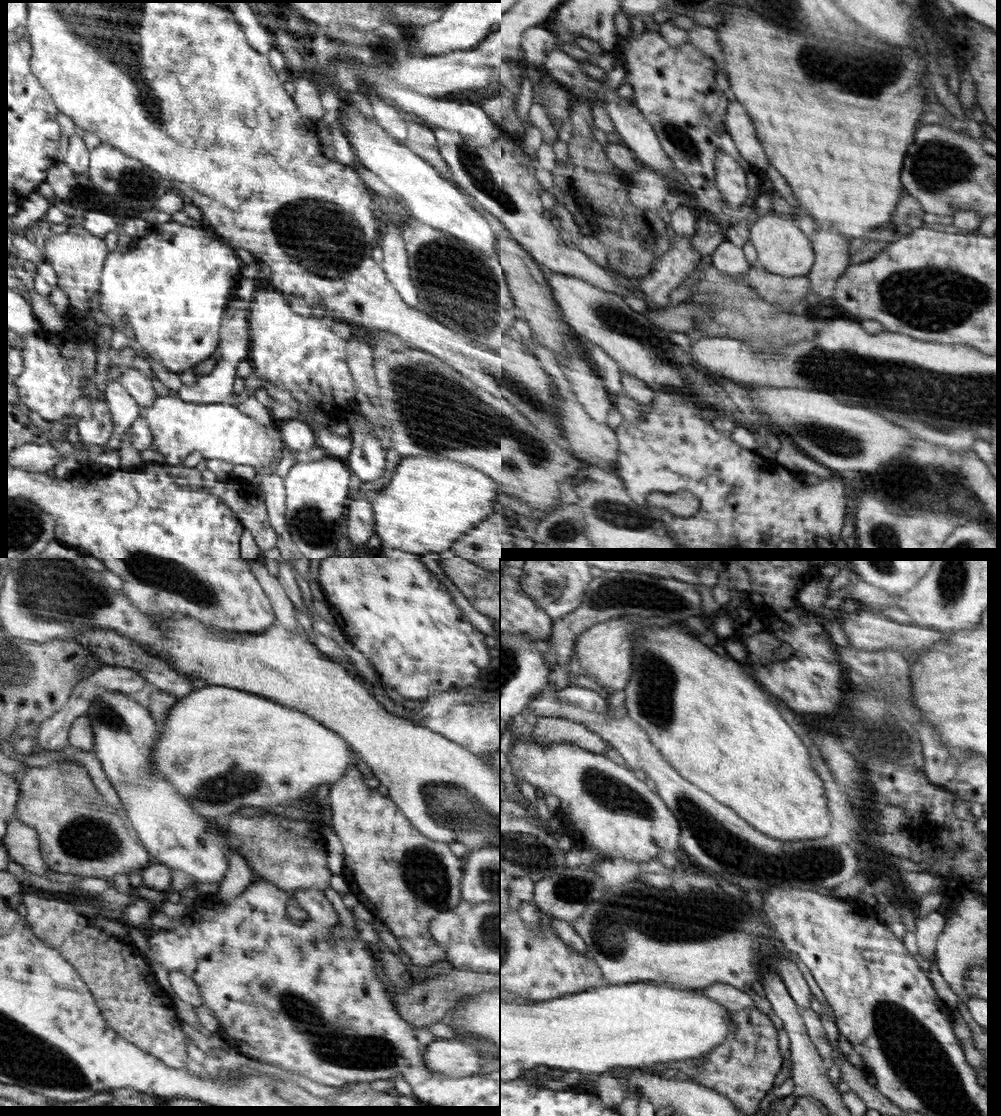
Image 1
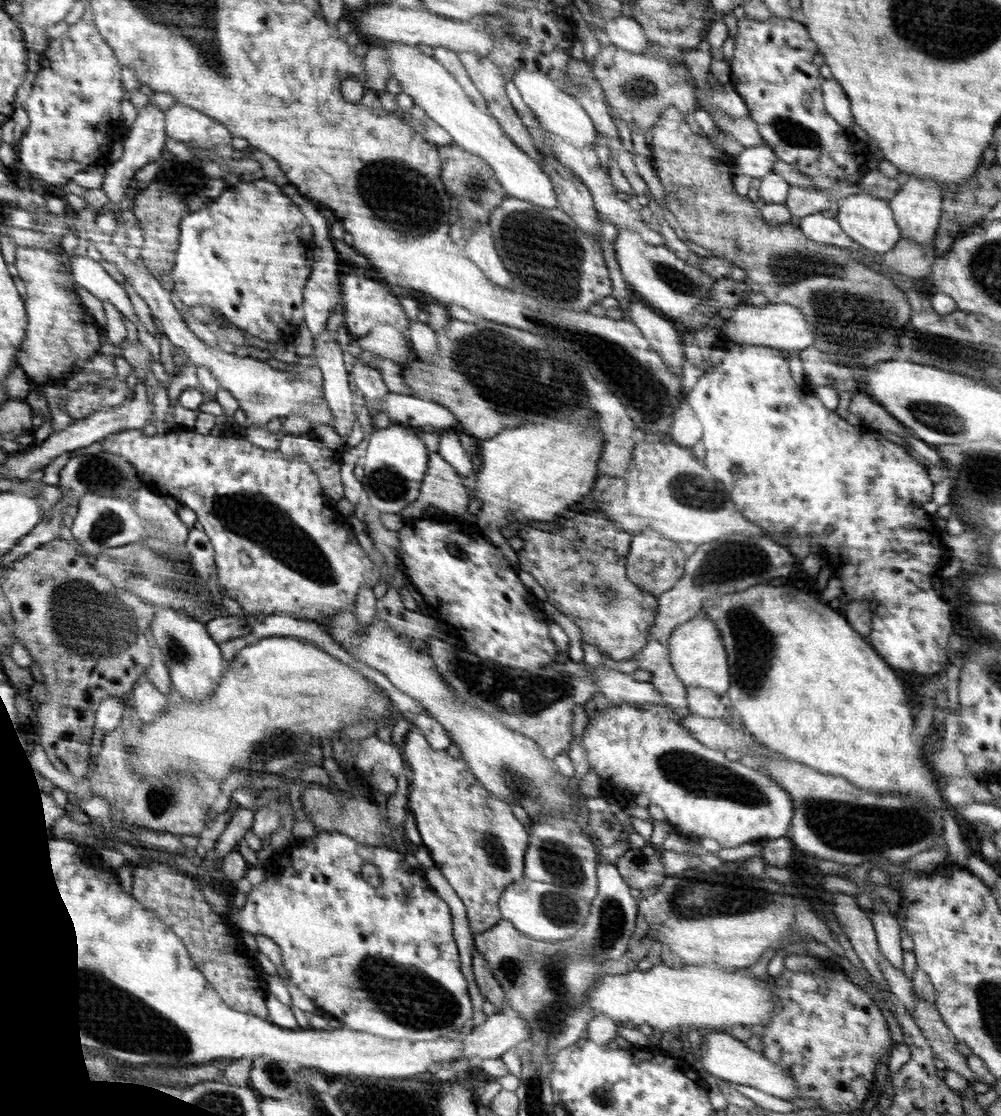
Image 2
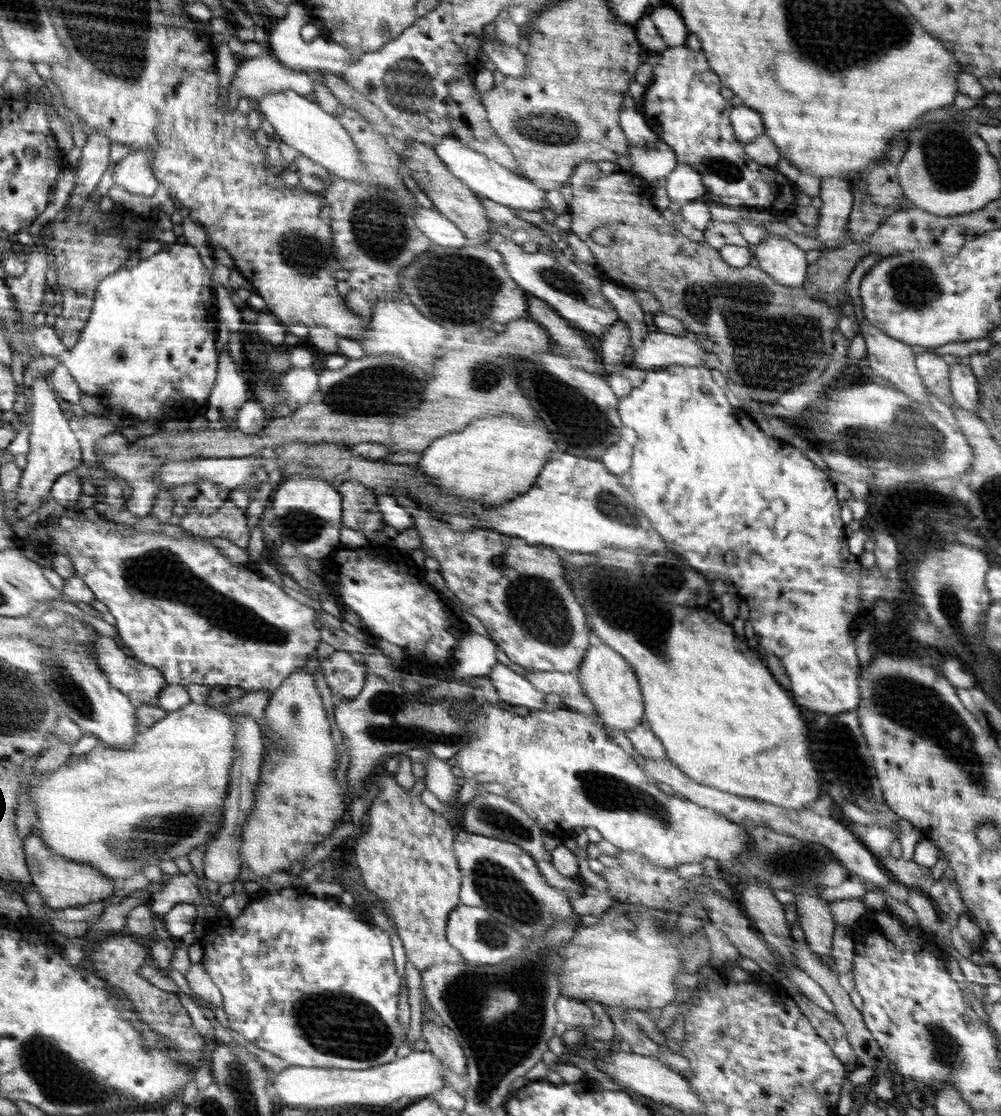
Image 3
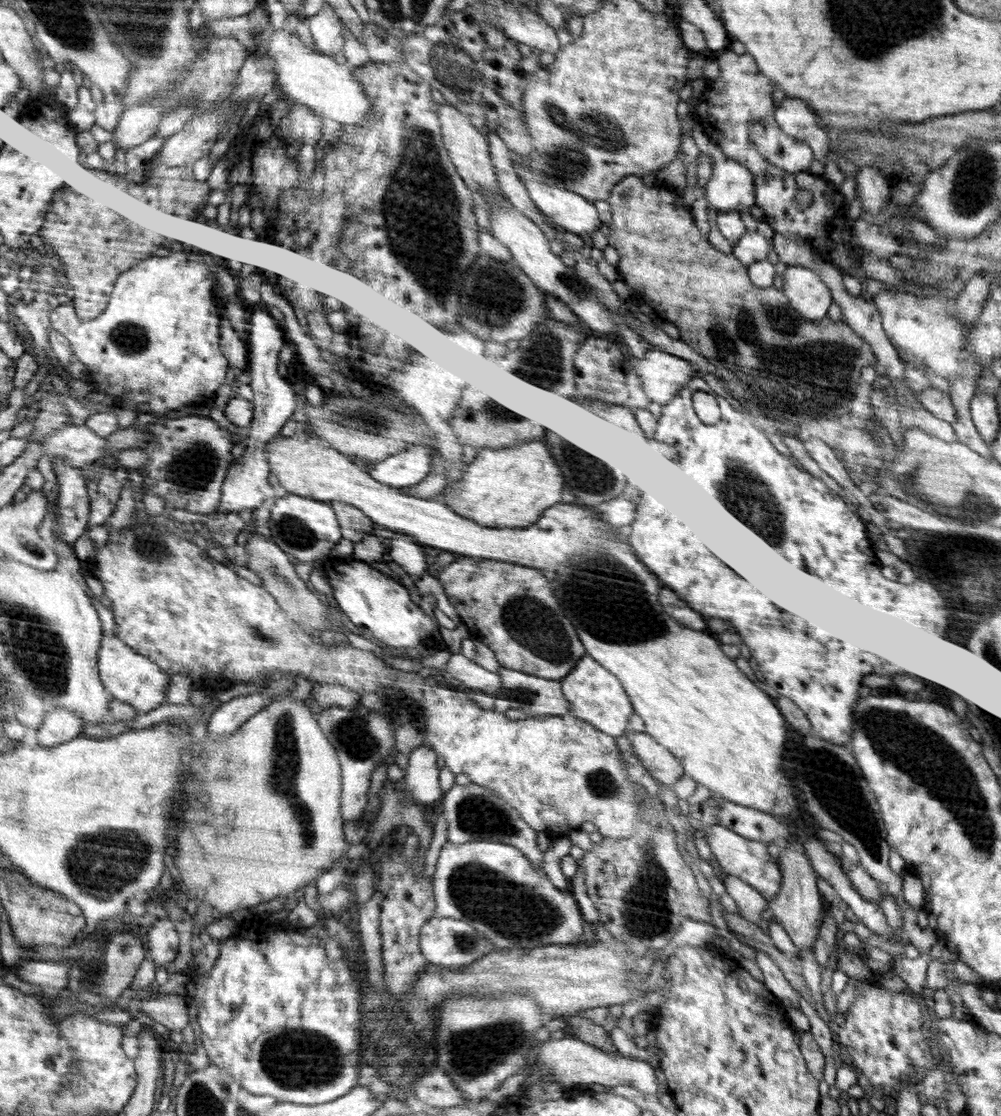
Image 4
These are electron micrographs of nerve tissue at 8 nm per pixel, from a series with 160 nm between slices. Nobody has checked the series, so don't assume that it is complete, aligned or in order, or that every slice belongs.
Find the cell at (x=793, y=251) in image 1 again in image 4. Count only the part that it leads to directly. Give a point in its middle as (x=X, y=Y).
(x=802, y=288)

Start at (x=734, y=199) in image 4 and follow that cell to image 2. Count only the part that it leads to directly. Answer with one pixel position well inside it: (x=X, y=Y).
(x=755, y=162)

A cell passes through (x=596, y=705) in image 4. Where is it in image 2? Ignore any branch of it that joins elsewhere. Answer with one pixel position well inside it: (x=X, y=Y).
(x=697, y=656)

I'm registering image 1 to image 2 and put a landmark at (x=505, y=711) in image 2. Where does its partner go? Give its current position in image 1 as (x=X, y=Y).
(x=432, y=731)

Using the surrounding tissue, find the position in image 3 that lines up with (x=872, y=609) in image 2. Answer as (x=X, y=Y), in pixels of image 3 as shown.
(x=787, y=645)

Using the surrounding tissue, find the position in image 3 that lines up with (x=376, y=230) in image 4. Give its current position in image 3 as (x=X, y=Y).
(x=345, y=244)

